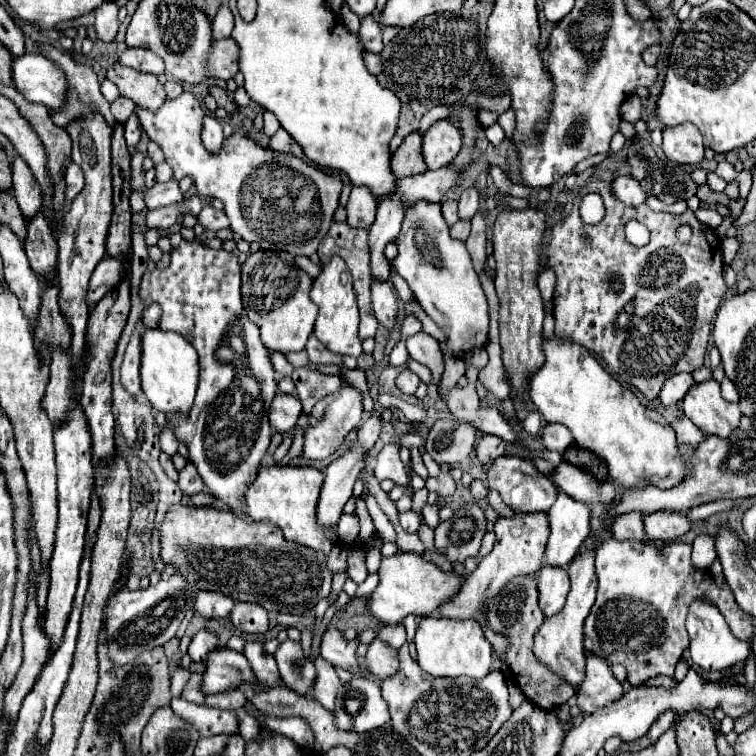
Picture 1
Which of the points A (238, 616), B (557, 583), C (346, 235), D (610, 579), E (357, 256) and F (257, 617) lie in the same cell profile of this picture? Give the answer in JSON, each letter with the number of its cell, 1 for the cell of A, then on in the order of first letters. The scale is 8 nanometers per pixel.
{"A":1,"B":2,"C":3,"D":4,"E":3,"F":1}

